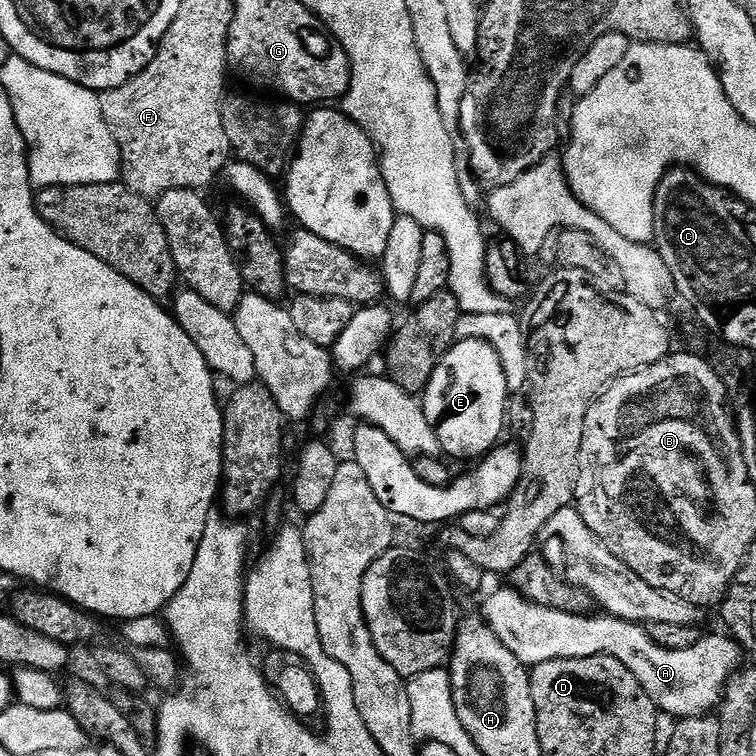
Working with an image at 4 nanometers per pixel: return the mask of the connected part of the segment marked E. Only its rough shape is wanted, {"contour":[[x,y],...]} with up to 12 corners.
{"contour":[[457,340],[422,393],[445,457],[501,443],[510,403],[498,354]]}

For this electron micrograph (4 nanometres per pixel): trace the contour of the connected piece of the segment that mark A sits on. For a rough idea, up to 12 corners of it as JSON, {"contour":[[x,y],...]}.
{"contour":[[500,588],[482,619],[523,664],[618,658],[661,713],[719,705],[745,649],[666,650],[617,616]]}

